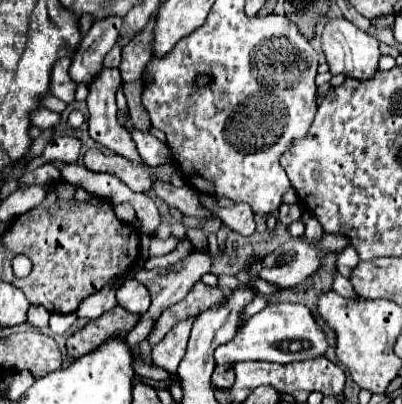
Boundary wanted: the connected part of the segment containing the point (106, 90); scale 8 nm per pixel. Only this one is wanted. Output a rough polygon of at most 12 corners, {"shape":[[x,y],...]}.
{"shape":[[117,68],[89,84],[89,136],[143,166],[131,134],[117,120]]}

